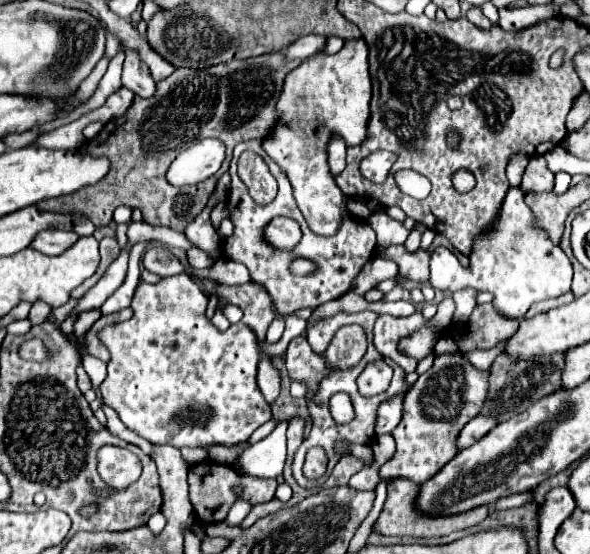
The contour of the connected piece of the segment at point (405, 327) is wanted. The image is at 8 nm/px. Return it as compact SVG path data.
M415 306L415 312L411 316L391 316L391 314L379 314L374 325L373 343L377 350L385 357L390 357L405 372L415 372L417 360L401 354L398 344L401 338L411 336L419 328L427 326L431 320L427 320L421 312L421 306Z

